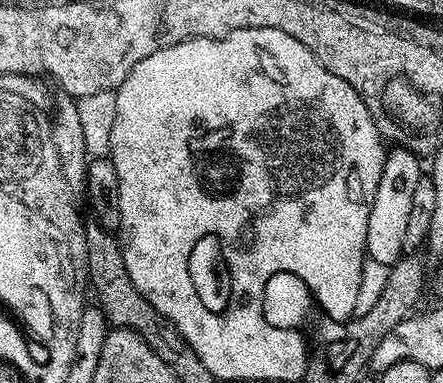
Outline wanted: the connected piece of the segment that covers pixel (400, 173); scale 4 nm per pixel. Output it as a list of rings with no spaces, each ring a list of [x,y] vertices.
[[[393,147],[385,155],[382,178],[378,178],[378,190],[370,206],[370,222],[366,230],[367,259],[389,266],[402,255],[402,238],[406,234],[406,218],[410,214],[410,198],[414,198],[414,186],[422,178],[421,161],[407,148]]]

